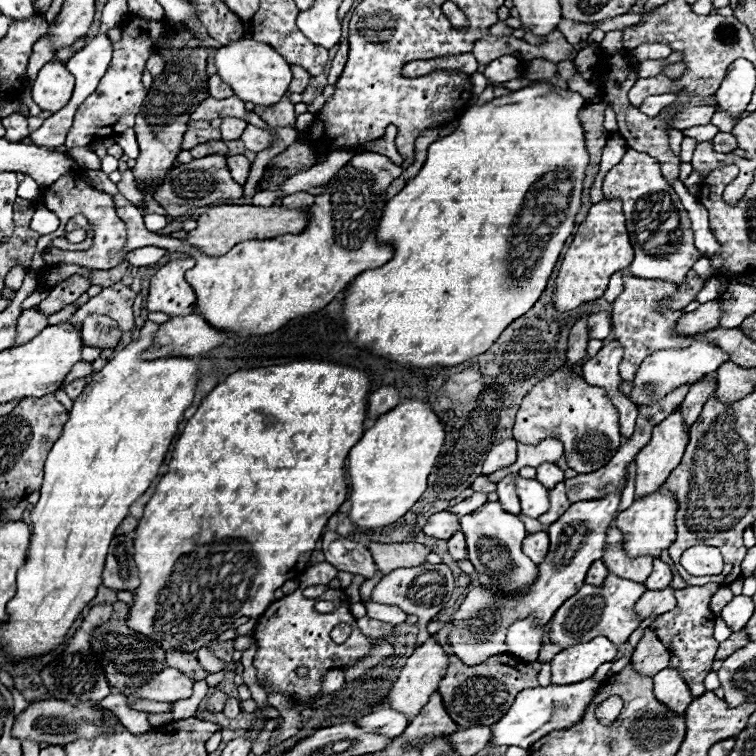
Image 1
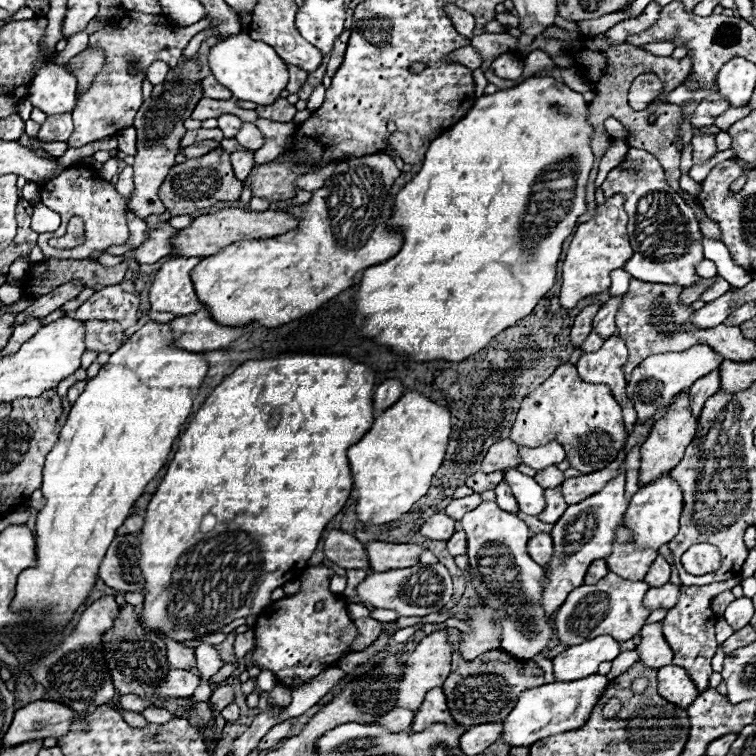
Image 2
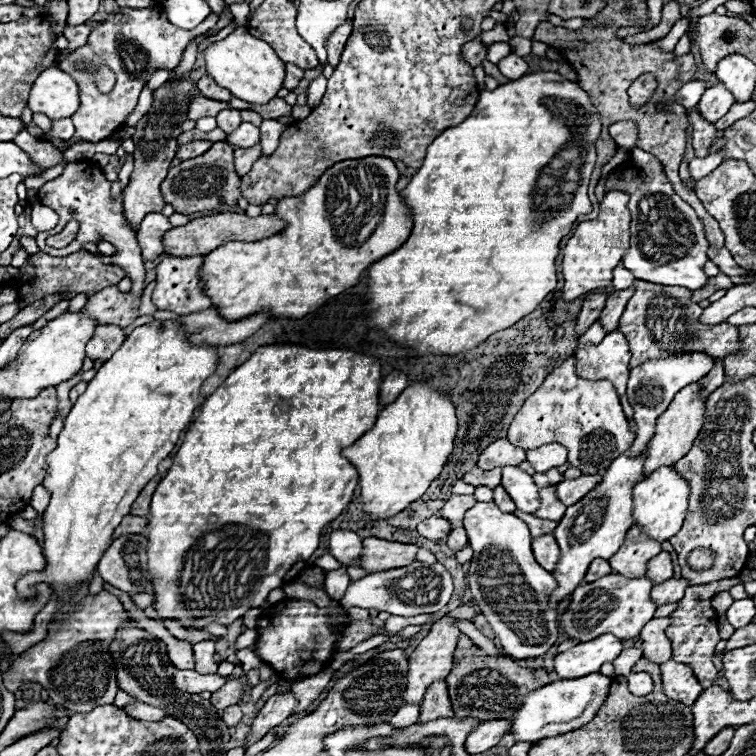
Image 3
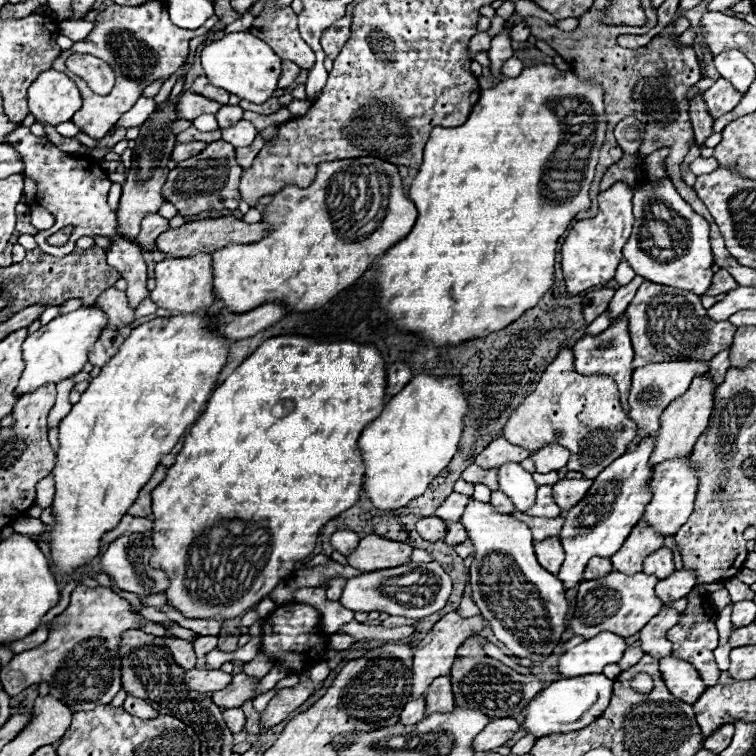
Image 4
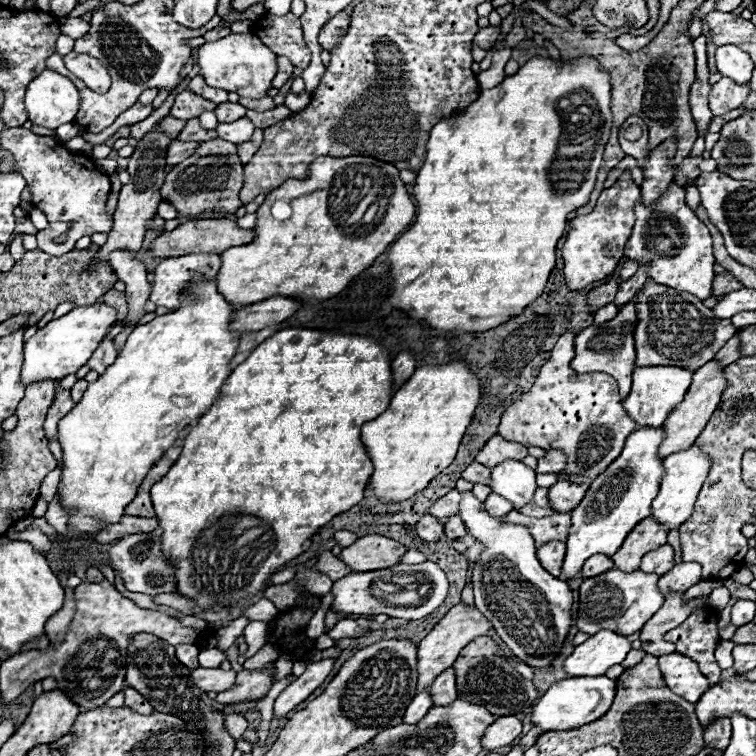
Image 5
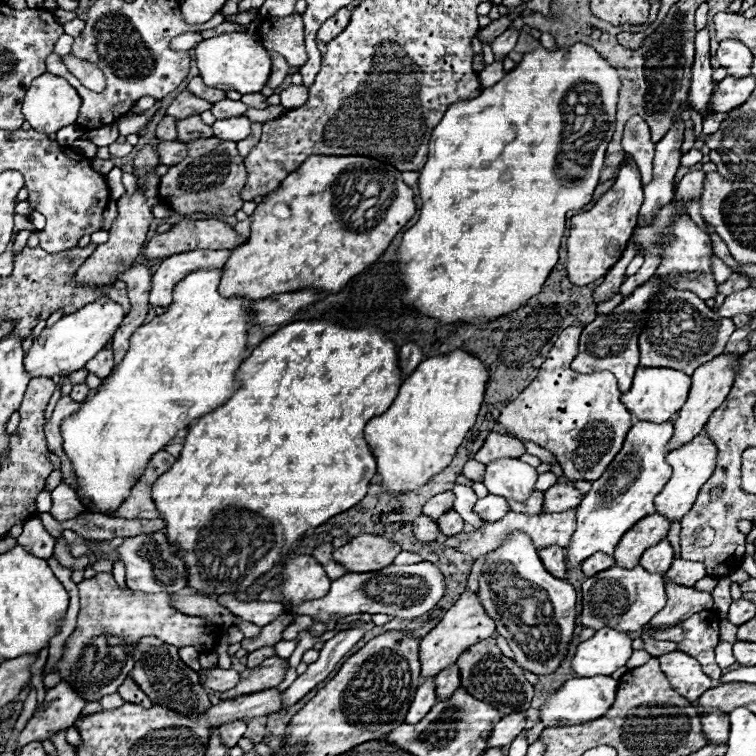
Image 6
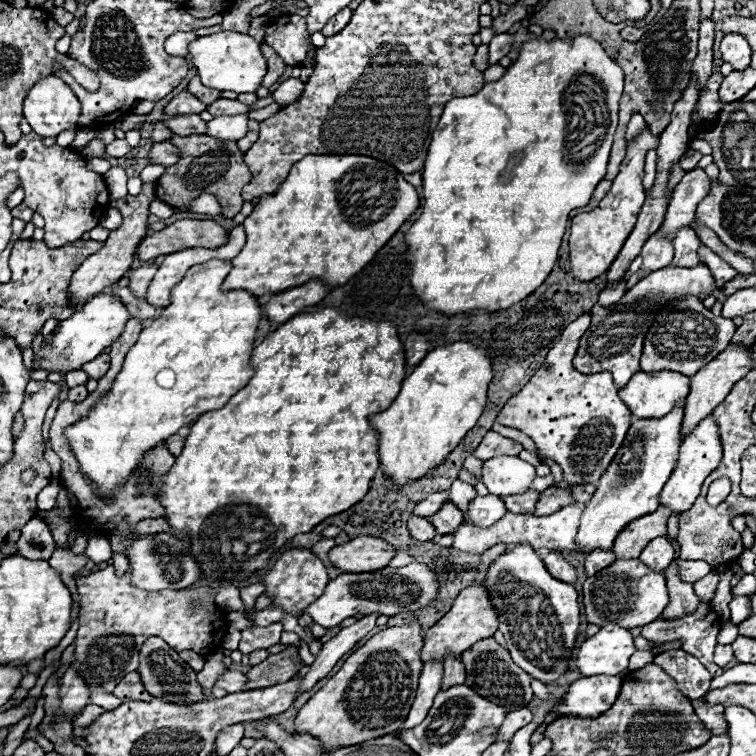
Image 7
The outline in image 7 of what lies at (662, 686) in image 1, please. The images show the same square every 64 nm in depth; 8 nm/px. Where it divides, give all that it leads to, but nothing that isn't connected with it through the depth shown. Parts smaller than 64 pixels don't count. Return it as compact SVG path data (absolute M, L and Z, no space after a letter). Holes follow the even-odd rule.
M670 650L658 654L654 662L660 664L664 672L676 680L680 692L684 692L684 696L688 696L690 700L702 698L710 690L708 688L708 680L712 680L710 672L700 664L698 658L690 656L684 650Z

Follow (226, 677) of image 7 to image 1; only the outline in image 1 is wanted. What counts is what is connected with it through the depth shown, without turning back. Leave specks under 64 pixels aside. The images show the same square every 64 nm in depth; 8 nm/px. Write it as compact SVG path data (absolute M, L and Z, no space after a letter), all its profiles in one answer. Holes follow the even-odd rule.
M164 668L160 676L154 676L148 680L148 684L140 684L136 692L126 694L126 700L130 704L138 700L156 700L156 702L176 702L180 698L192 696L192 680L174 668Z

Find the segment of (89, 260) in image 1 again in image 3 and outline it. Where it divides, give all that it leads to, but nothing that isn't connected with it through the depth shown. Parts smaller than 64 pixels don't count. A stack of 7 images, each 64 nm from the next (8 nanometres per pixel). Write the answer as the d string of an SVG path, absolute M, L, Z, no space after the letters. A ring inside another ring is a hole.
M70 162L70 164L66 164L64 172L62 172L62 174L58 176L58 178L54 178L54 180L46 182L46 184L44 184L44 188L40 188L40 190L38 190L38 200L40 200L40 202L42 202L44 206L48 206L48 208L56 210L56 212L58 212L58 216L60 216L60 222L58 222L58 226L56 226L54 230L40 232L40 234L36 236L36 243L38 246L40 246L40 250L42 250L42 252L46 252L46 254L50 254L50 256L70 256L70 254L74 252L74 242L76 242L76 250L78 250L78 252L80 252L80 250L84 250L84 244L88 244L88 242L92 242L92 244L98 244L100 240L102 240L102 242L112 242L112 244L114 244L114 246L116 246L117 248L117 253L111 256L113 262L115 264L118 264L120 268L124 268L124 270L126 270L126 274L128 274L128 276L130 276L130 280L132 280L132 292L130 292L130 294L134 294L134 296L142 296L142 286L144 286L144 274L146 274L146 272L144 272L144 262L142 262L142 256L140 256L140 248L138 248L138 242L136 242L136 234L132 232L132 228L128 226L128 222L126 222L126 218L124 218L124 210L122 210L122 204L124 204L124 202L122 202L122 198L112 198L112 196L110 196L110 188L112 188L110 184L112 184L112 182L108 182L108 180L104 178L102 170L100 170L100 168L98 168L98 166L94 164L94 162L92 162L92 164L90 164L90 162ZM70 220L78 220L78 222L80 222L80 232L78 232L76 240L74 240L74 242L72 242L70 246L66 246L66 248L50 248L50 246L46 246L46 238L48 238L48 236L54 236L54 234L60 234L60 232L62 232L62 228L66 226L66 222L70 222Z

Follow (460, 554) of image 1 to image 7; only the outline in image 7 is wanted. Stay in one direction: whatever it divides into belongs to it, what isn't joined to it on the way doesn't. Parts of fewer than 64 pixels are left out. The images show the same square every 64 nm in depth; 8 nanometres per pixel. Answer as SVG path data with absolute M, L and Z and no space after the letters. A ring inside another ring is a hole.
M446 502L440 512L436 512L432 518L428 518L434 526L436 526L436 532L438 534L452 534L454 530L460 528L462 524L462 512L452 504L452 502Z

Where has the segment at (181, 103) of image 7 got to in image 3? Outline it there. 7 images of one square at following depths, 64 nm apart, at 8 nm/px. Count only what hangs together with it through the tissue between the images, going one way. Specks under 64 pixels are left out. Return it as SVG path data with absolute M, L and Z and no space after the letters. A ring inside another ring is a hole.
M196 96L190 104L188 118L198 120L198 118L204 118L204 116L218 116L224 108L230 108L230 104L220 104L218 100L208 100L204 96Z

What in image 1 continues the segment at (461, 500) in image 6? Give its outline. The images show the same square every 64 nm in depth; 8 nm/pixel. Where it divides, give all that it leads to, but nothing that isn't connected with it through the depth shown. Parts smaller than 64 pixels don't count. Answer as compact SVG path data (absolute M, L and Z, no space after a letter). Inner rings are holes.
M486 502L476 512L460 518L462 532L468 542L468 560L476 568L478 584L496 590L522 590L534 584L536 564L522 552L522 540L526 536L524 524L518 516L504 512L500 502ZM518 620L508 628L506 644L510 654L518 656L524 662L534 662L538 658L538 650L542 646L542 636L546 628L532 628L532 620Z

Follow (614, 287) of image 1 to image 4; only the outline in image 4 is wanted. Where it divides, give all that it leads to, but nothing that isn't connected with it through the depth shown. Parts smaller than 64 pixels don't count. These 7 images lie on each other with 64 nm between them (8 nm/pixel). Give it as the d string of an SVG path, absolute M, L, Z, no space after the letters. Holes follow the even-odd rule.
M622 262L622 264L616 268L614 282L616 282L618 286L624 286L624 284L628 284L632 278L634 278L634 270L632 270L626 262Z

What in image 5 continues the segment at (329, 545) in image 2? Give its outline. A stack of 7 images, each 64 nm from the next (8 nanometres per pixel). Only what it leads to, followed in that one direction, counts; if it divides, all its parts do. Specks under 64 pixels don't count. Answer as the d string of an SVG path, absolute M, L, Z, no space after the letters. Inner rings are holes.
M338 530L338 532L334 534L334 540L336 540L336 544L338 544L338 546L346 548L346 546L354 544L354 542L358 540L358 536L356 536L356 534L352 534L352 532L348 532L348 530Z

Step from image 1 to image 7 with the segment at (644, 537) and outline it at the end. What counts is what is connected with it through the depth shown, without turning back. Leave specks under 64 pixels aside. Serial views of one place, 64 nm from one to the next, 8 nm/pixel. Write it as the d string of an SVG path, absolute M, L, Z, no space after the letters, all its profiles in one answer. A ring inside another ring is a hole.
M706 416L706 418L696 426L696 430L682 442L676 468L674 468L670 480L666 482L666 486L662 488L662 492L660 492L660 496L658 496L658 502L660 502L662 506L670 508L672 514L680 514L680 512L686 512L688 508L692 508L696 496L700 494L702 482L704 482L704 480L710 476L710 472L720 464L720 460L722 460L722 444L720 444L718 428L716 428L712 416Z

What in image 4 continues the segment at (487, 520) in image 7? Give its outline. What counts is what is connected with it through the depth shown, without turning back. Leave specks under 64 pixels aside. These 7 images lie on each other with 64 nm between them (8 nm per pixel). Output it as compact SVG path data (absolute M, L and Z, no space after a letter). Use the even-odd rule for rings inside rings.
M494 490L494 492L492 492L490 504L492 504L498 512L504 512L504 514L512 514L512 512L516 510L514 504L512 504L512 500L508 500L508 496L504 496L504 492L500 492L500 490Z

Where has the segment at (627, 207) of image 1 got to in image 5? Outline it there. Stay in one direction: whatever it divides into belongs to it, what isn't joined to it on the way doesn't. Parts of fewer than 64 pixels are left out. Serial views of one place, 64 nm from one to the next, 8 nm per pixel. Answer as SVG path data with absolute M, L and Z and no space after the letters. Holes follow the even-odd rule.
M674 182L668 186L668 192L656 200L656 204L642 204L642 198L634 208L638 220L632 230L632 236L626 242L624 256L646 266L648 278L656 284L670 286L680 292L690 292L700 300L712 296L714 280L714 256L712 256L712 238L706 224L688 208L684 200L684 188Z

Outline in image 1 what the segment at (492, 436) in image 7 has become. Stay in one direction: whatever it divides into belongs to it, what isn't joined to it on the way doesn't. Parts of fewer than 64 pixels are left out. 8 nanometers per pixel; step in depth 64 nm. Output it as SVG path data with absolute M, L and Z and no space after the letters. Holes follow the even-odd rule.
M510 438L510 440L504 440L504 442L496 444L488 452L488 456L484 460L484 476L492 474L492 472L496 472L500 468L506 468L506 466L510 466L514 462L516 462L516 440Z

